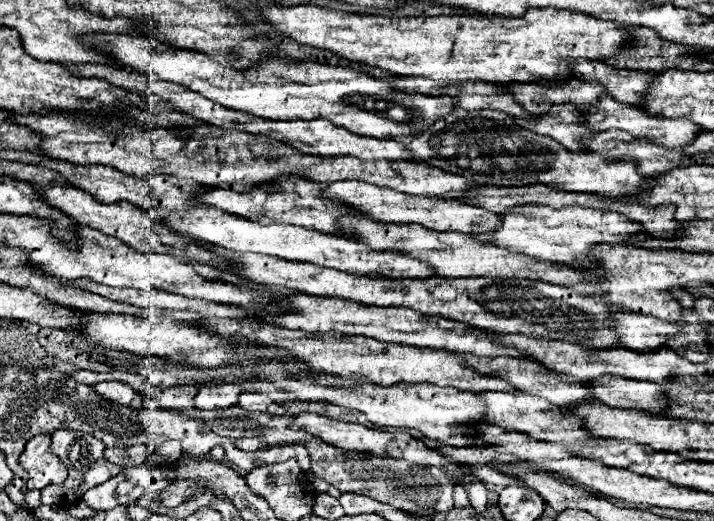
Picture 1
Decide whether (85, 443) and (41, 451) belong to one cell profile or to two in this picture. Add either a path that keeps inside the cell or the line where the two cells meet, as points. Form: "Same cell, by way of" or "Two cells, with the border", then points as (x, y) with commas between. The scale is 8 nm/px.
Two cells, with the border (40, 491), (47, 486), (61, 484), (68, 476), (67, 467), (63, 464), (63, 461), (52, 453), (51, 435)

